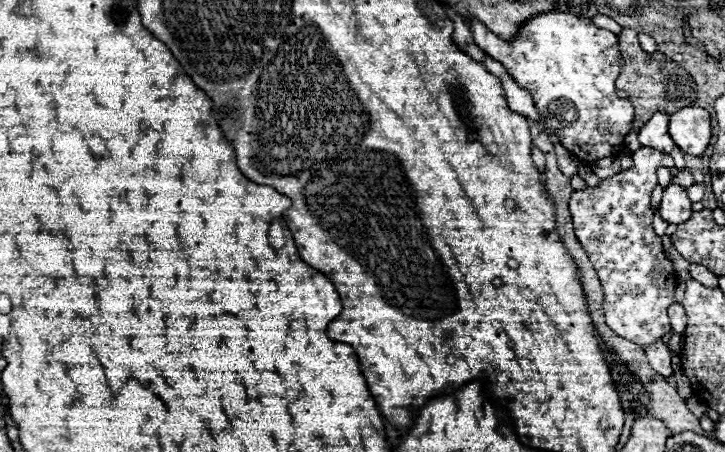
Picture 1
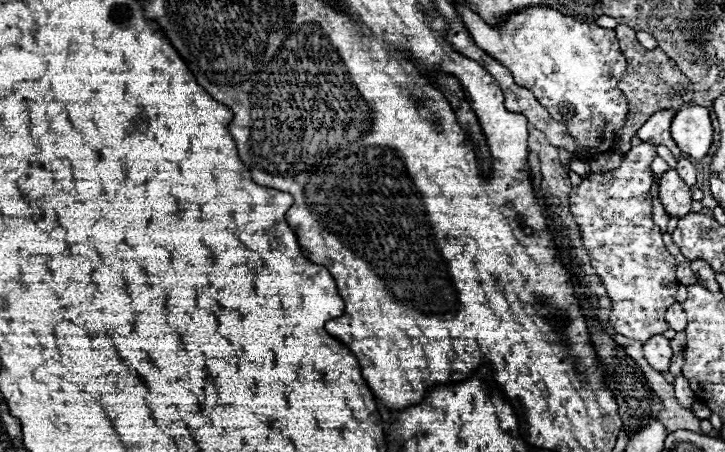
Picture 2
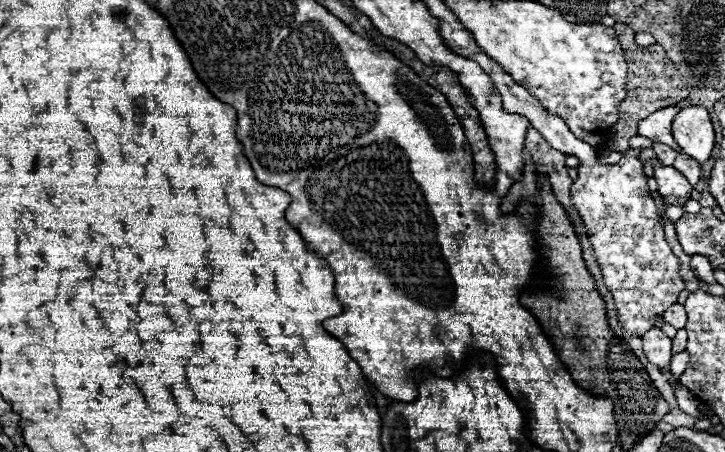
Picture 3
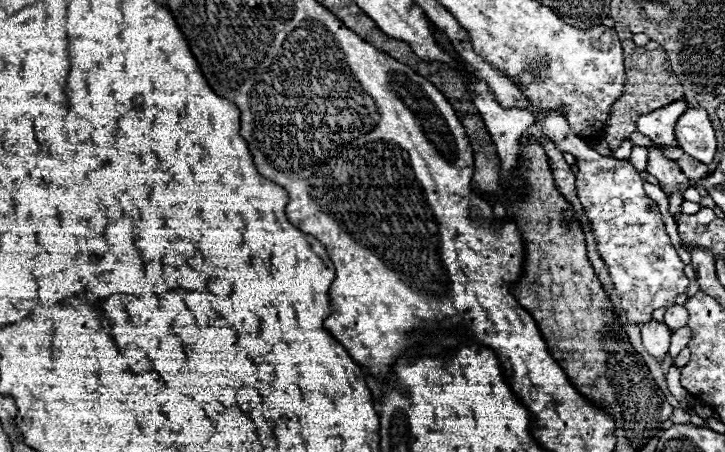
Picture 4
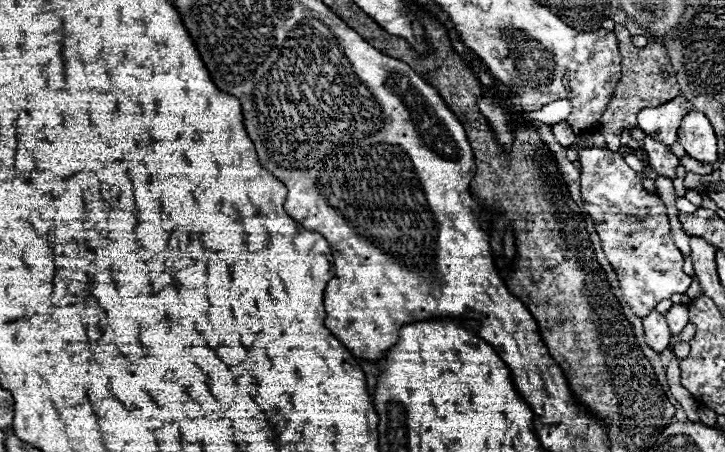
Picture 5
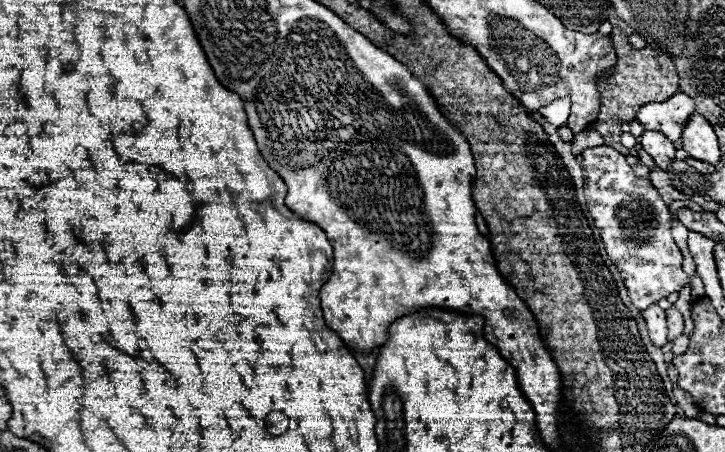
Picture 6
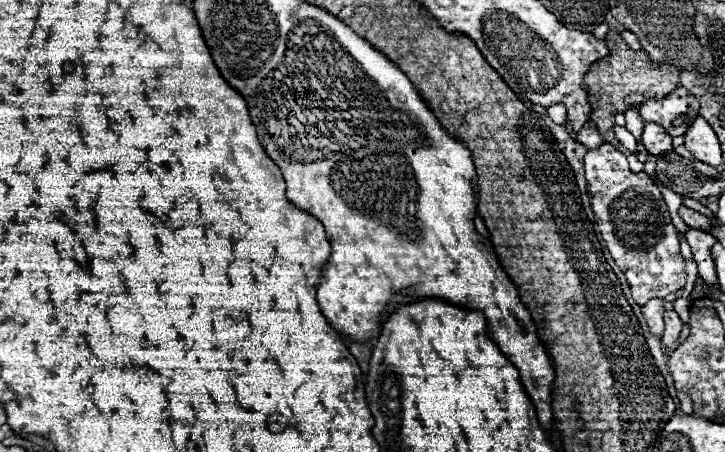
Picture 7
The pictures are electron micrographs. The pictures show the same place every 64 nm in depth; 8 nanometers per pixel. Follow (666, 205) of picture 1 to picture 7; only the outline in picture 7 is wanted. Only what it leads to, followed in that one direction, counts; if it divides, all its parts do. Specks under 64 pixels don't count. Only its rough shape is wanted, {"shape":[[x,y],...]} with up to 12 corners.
{"shape":[[658,124],[644,126],[642,144],[658,158],[674,150]]}

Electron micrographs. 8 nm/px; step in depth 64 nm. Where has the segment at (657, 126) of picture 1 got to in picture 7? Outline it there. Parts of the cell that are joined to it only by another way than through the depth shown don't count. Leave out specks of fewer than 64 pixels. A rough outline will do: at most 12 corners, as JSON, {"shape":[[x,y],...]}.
{"shape":[[676,88],[640,106],[644,122],[684,136],[698,116],[698,100]]}

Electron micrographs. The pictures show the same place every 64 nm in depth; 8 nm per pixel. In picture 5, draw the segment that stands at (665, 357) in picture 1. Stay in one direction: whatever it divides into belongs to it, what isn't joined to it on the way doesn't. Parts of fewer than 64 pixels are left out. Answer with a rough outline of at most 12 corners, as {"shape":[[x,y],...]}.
{"shape":[[656,310],[644,320],[646,344],[664,352],[670,344],[666,320]]}

